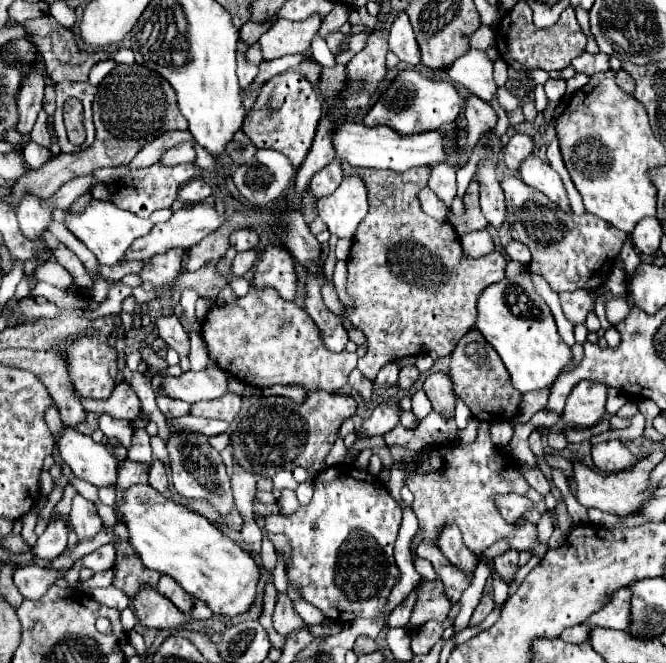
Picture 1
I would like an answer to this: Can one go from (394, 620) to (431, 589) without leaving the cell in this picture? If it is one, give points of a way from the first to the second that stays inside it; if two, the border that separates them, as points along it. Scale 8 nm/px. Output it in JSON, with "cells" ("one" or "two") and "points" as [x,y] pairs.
{"cells":"two","points":[[404,628],[409,623],[413,608],[415,607],[416,594],[414,593],[414,591]]}

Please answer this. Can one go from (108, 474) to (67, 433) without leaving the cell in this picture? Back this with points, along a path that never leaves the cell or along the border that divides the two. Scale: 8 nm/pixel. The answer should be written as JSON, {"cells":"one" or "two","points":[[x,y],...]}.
{"cells":"one","points":[[91,458]]}

